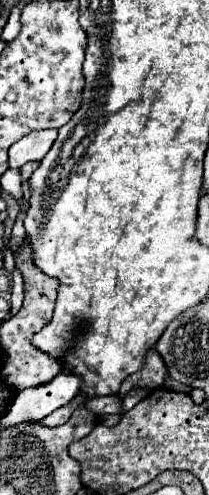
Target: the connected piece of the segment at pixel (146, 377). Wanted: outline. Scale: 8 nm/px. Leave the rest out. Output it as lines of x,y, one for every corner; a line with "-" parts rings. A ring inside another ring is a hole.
151,348
149,354
145,354
145,366
139,372
131,374
129,378
125,378
121,382
121,390
117,392
117,396
125,398
125,394
129,390
143,388
143,386
147,386
147,388
161,388
163,382
165,382
165,376
167,376
167,368
165,368
159,352

